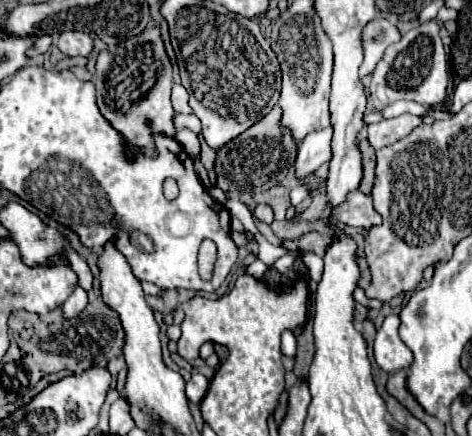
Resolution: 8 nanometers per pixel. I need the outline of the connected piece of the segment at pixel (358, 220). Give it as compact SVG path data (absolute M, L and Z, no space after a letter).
M354 190L348 194L348 200L334 208L332 214L346 226L356 226L356 228L372 228L372 226L380 226L382 224L382 216L374 210L372 198L366 196L360 190Z

